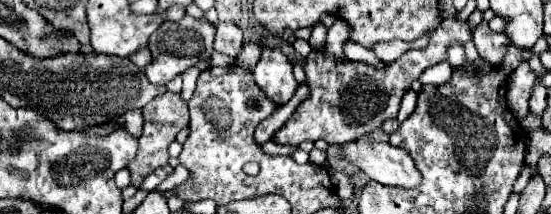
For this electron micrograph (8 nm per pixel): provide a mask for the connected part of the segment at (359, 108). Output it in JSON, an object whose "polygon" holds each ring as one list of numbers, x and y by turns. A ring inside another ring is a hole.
{"polygon":[[446,18,432,32,426,50,408,50,398,60,390,62,386,70,376,70,362,62,336,62,332,54,312,50,306,58,304,68,308,76,306,84,310,86,312,94,294,110,290,120,278,132,274,132,272,142,282,146,298,146,304,140,316,142,324,138,328,144,344,144,374,132,386,118,396,116,400,100,404,92,410,88,412,80,416,80,424,68,446,60,446,48,450,42,458,40,464,44,470,38,472,34,466,22]]}

